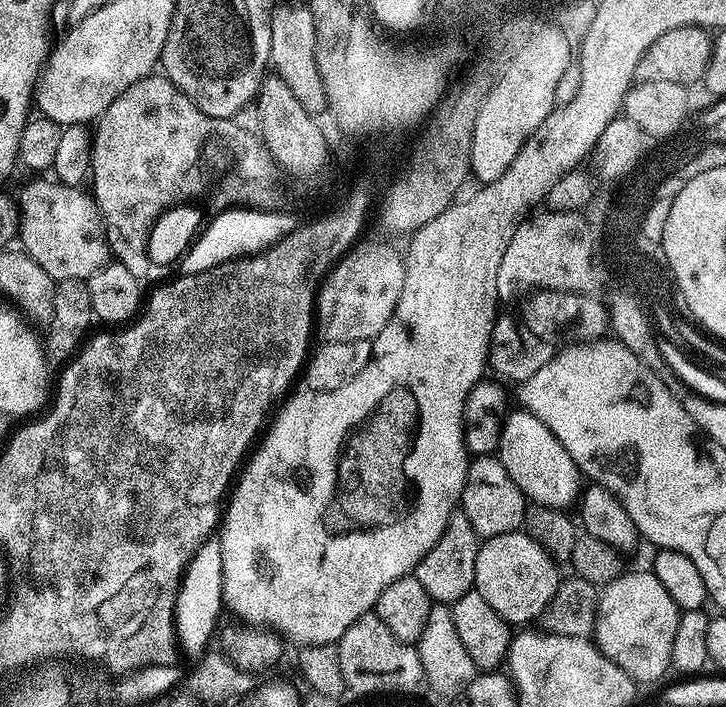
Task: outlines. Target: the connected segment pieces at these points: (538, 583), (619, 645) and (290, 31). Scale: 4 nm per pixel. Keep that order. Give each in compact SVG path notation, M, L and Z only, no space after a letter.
M523 530L489 536L481 543L474 562L474 590L482 594L509 625L517 626L535 616L536 619L543 617L562 583L562 575L556 568L559 567L552 555Z
M650 570L625 571L616 580L603 585L600 592L600 609L596 612L594 643L602 654L606 654L606 658L613 660L637 685L652 684L655 680L662 679L672 668L674 634L678 634L680 613L674 598L666 594L666 586L662 586L662 582L658 582L658 578Z
M277 3L272 10L272 29L270 30L270 68L275 75L290 86L294 98L302 102L302 110L319 114L329 107L326 90L322 86L322 74L316 57L316 27L314 14L307 3Z

